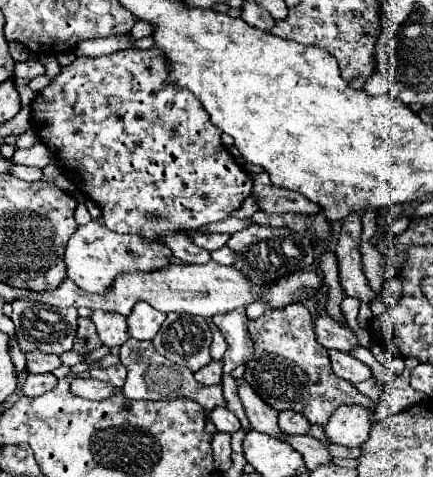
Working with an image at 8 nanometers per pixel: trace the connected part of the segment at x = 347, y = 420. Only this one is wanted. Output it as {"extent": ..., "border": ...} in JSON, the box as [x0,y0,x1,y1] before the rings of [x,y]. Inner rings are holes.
{"extent":[324,406,374,446],"border":[[[340,406],[330,416],[328,424],[324,426],[324,432],[330,442],[342,444],[342,446],[360,446],[370,438],[370,430],[374,426],[372,422],[374,412],[364,406]]]}

